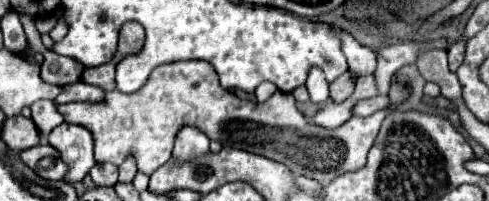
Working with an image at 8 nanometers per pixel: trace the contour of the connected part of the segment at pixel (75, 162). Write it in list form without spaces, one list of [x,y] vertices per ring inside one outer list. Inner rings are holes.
[[[62,122],[46,138],[60,152],[62,160],[70,164],[70,170],[64,178],[66,182],[80,182],[96,164],[92,134],[86,128]]]

